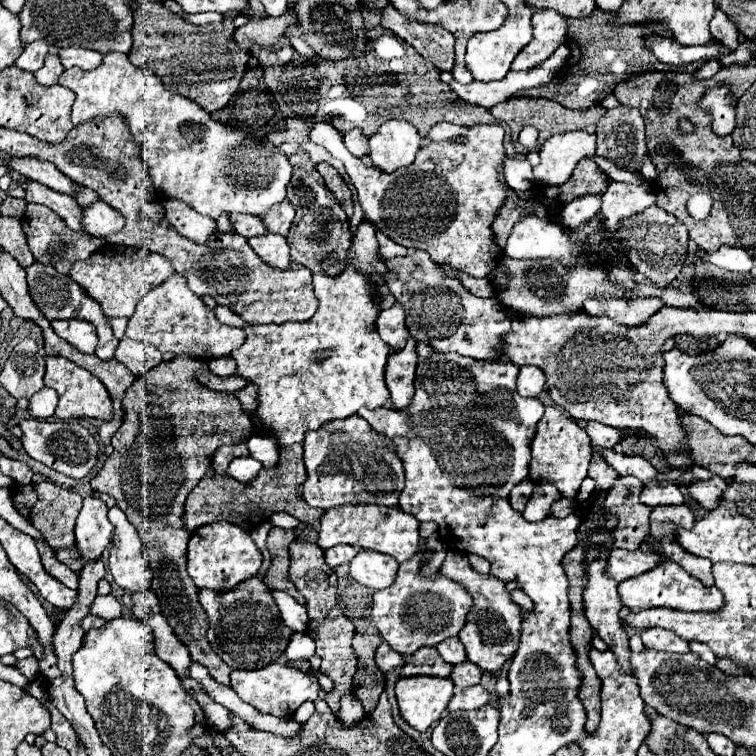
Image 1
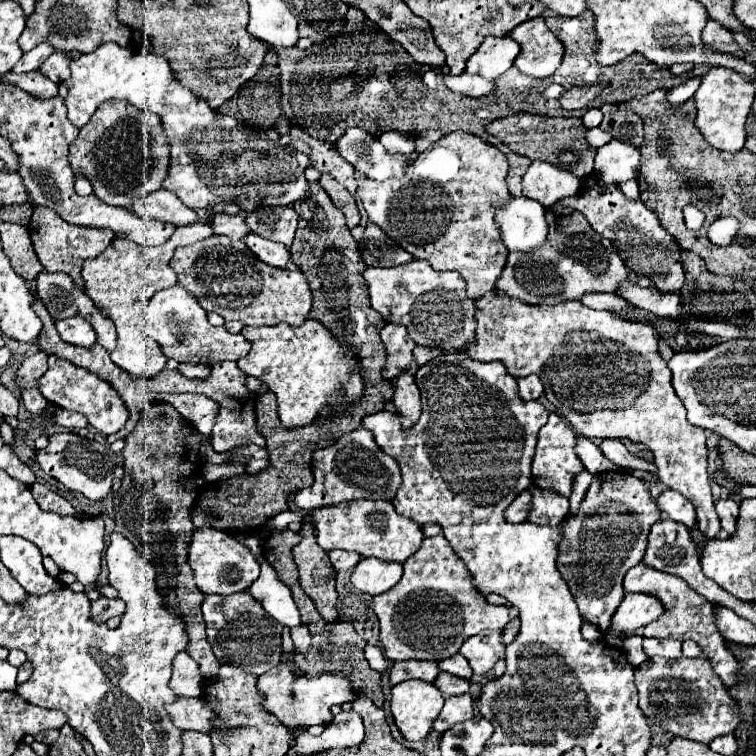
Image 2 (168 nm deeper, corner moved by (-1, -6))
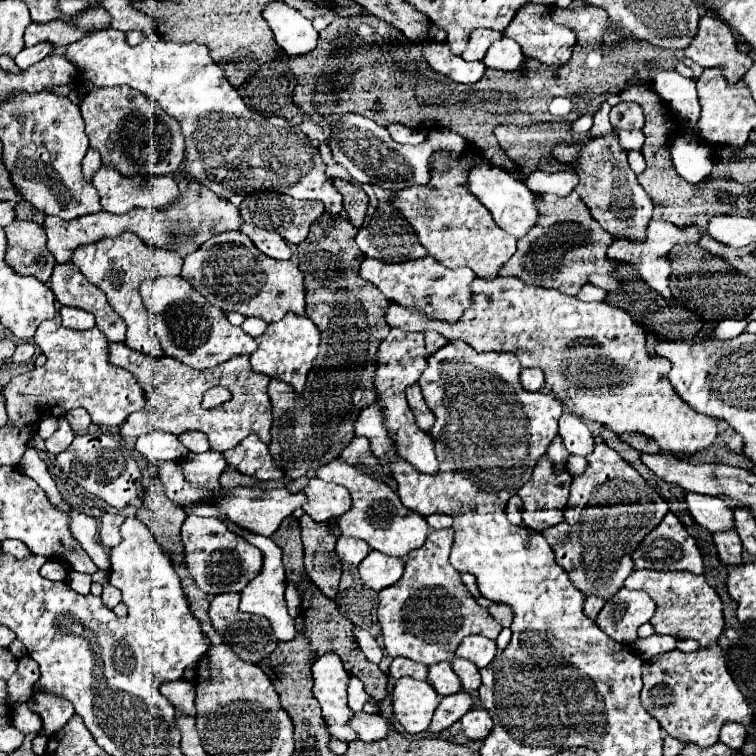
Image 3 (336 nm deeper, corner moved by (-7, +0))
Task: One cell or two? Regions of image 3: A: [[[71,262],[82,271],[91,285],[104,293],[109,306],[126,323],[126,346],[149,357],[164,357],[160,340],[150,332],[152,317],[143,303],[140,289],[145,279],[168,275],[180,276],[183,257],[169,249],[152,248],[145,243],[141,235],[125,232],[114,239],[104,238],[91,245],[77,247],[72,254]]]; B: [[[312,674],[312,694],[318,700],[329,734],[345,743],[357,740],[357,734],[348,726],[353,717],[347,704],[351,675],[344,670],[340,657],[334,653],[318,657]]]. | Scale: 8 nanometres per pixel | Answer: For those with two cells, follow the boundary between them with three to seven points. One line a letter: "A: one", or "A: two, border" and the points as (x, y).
A: one
B: one

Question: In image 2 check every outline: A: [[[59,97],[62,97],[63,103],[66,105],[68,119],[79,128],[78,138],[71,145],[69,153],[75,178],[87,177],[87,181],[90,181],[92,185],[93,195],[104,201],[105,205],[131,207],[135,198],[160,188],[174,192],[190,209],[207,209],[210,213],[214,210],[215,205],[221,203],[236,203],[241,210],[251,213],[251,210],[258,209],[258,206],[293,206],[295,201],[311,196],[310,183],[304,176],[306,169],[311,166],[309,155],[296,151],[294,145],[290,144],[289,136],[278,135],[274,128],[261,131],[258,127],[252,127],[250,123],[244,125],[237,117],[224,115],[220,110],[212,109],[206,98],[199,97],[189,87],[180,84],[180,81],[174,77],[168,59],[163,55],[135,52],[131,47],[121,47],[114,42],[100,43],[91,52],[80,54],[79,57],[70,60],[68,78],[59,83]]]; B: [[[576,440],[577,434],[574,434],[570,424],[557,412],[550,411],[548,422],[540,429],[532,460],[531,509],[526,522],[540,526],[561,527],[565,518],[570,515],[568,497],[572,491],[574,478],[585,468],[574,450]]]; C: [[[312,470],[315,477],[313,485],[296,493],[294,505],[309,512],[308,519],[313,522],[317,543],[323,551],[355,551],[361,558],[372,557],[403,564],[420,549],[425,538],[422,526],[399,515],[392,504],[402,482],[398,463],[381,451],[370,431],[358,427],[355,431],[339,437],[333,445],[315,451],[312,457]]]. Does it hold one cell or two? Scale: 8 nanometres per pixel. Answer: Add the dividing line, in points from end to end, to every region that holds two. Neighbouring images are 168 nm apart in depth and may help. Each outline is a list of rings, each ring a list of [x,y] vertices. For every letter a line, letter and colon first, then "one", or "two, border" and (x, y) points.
A: two, border (79, 128), (110, 98), (126, 100), (153, 112), (161, 121), (170, 152), (163, 187)
B: two, border (533, 487), (550, 488), (560, 492), (567, 498)
C: two, border (391, 501), (371, 497), (352, 498), (324, 505), (309, 512)

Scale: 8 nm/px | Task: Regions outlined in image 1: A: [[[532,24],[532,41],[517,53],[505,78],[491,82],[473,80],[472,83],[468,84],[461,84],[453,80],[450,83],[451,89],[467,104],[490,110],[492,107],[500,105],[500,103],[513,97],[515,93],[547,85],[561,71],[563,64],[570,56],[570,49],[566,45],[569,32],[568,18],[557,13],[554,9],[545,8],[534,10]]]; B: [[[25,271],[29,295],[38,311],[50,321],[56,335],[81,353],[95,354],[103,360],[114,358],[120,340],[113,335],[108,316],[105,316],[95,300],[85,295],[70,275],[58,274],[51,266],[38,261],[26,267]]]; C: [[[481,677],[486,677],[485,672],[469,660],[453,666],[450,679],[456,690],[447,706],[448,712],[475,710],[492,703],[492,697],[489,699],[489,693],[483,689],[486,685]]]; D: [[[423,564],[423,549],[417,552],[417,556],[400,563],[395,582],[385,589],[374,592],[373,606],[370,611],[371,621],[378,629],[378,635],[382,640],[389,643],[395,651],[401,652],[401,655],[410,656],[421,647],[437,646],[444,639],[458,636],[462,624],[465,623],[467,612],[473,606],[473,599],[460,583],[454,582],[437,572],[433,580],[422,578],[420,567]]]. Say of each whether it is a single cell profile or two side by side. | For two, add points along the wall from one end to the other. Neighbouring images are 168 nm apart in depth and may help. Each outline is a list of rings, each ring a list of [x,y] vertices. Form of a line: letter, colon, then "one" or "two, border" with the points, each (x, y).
A: two, border (565, 44), (562, 43), (548, 57), (531, 68), (521, 71), (510, 70)
B: two, border (50, 321), (53, 319), (73, 318), (89, 322), (94, 327), (97, 335), (95, 353)
C: two, border (483, 683), (469, 686), (456, 690)
D: one

